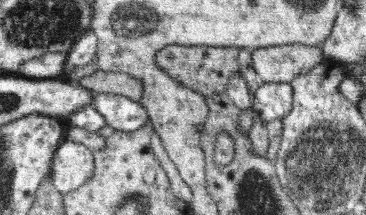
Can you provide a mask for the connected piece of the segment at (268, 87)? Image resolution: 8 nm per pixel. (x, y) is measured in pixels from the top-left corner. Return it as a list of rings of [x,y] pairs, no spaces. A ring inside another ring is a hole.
[[[265,83],[255,89],[252,109],[265,121],[283,119],[293,107],[293,88],[289,83]]]

